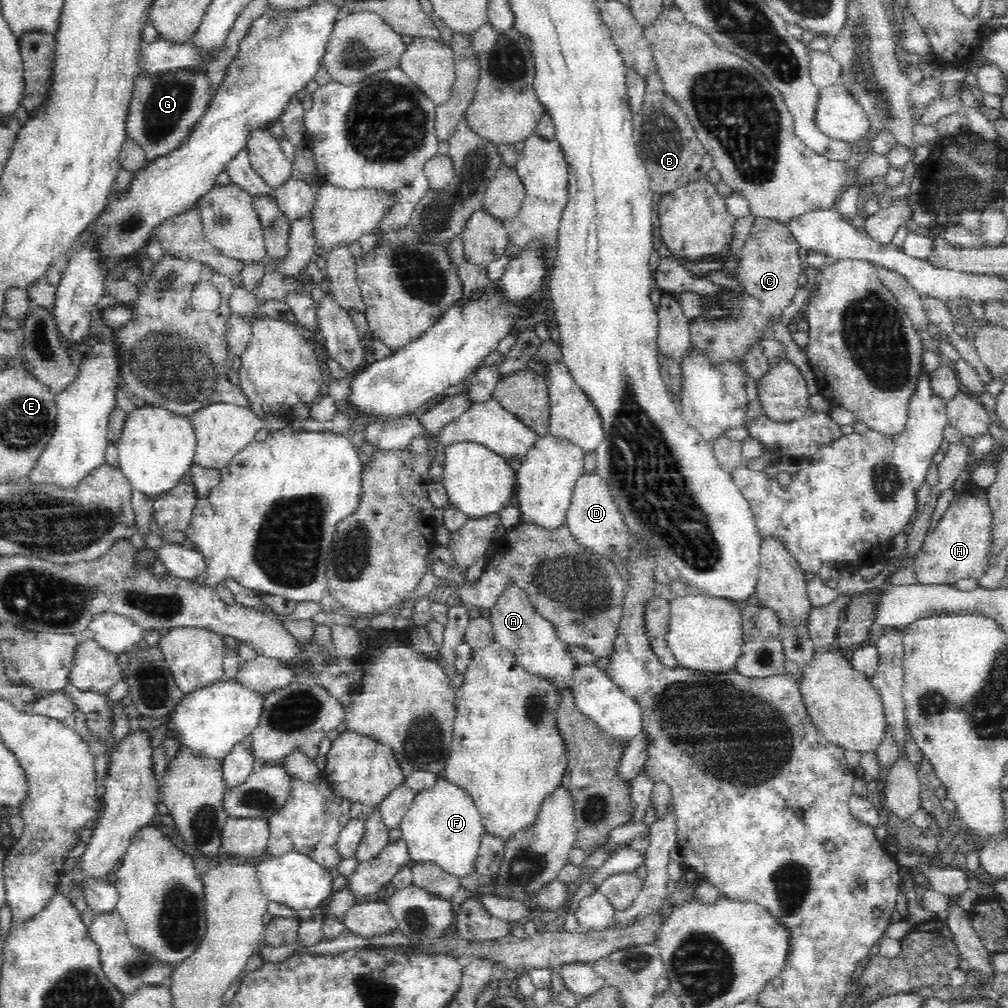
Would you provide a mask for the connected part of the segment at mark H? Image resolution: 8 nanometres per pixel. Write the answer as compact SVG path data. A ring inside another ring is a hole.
M970 483L954 497L941 521L927 534L914 556L912 568L920 584L953 585L958 580L982 580L986 576L998 550L992 509L986 490Z

